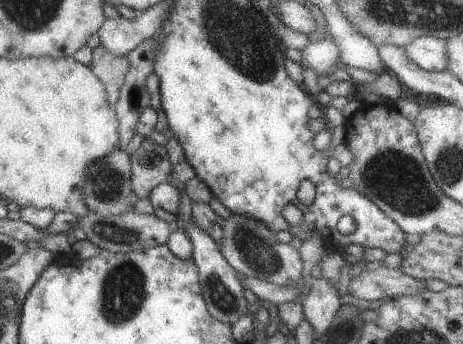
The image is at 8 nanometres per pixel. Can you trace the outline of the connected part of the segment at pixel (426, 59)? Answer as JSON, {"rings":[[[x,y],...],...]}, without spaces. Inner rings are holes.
{"rings":[[[420,36],[403,46],[406,57],[416,67],[427,72],[446,70],[447,55],[445,39],[432,36]]]}

